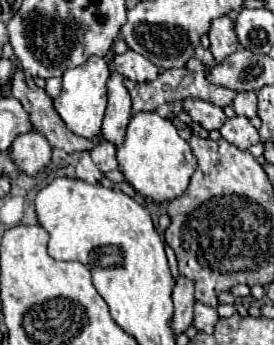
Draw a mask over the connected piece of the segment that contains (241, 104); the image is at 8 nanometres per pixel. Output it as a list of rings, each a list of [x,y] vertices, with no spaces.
[[[238,92],[234,98],[234,110],[238,116],[256,116],[256,92]]]

